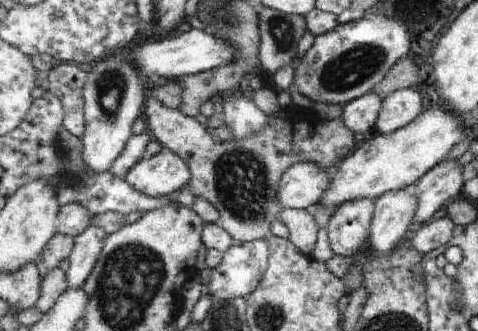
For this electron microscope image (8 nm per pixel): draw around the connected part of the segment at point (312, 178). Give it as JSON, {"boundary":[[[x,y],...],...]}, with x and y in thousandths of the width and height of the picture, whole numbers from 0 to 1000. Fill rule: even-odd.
{"boundary":[[[630,489],[603,505],[584,538],[575,574],[575,613],[586,628],[640,634],[661,619],[692,529],[655,489]]]}

